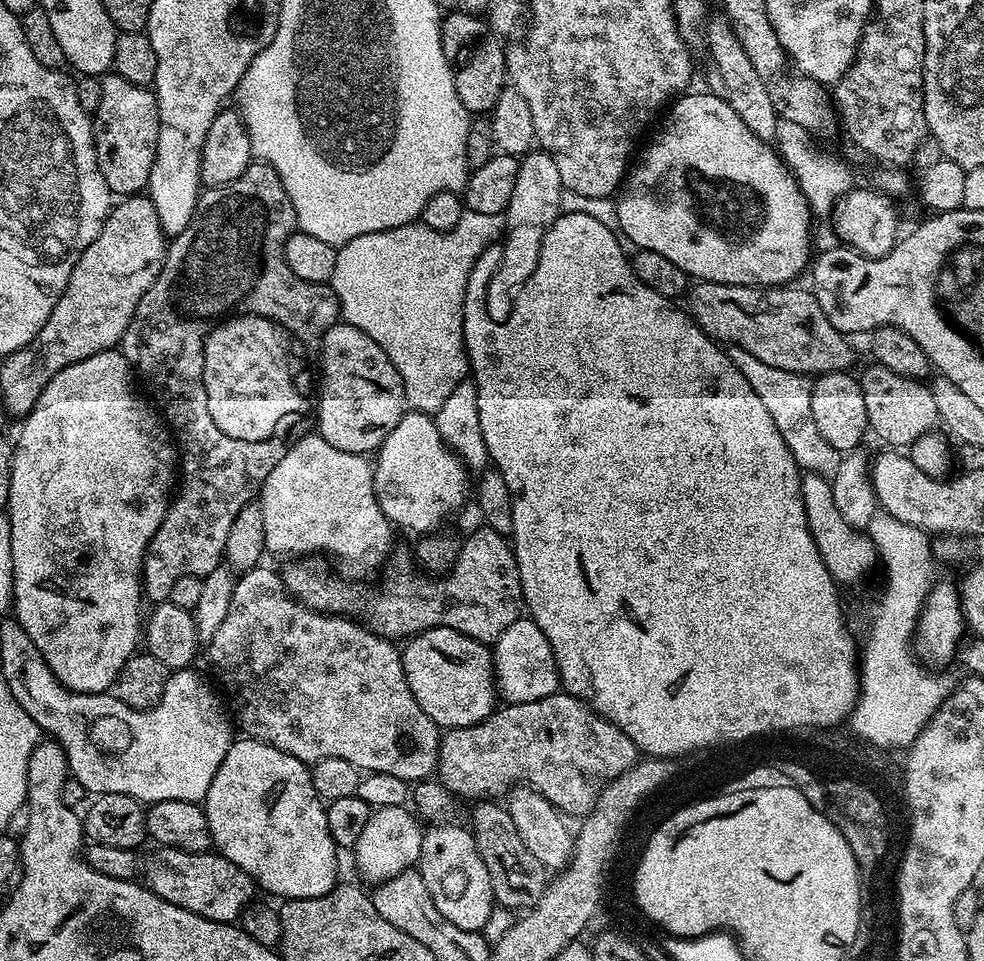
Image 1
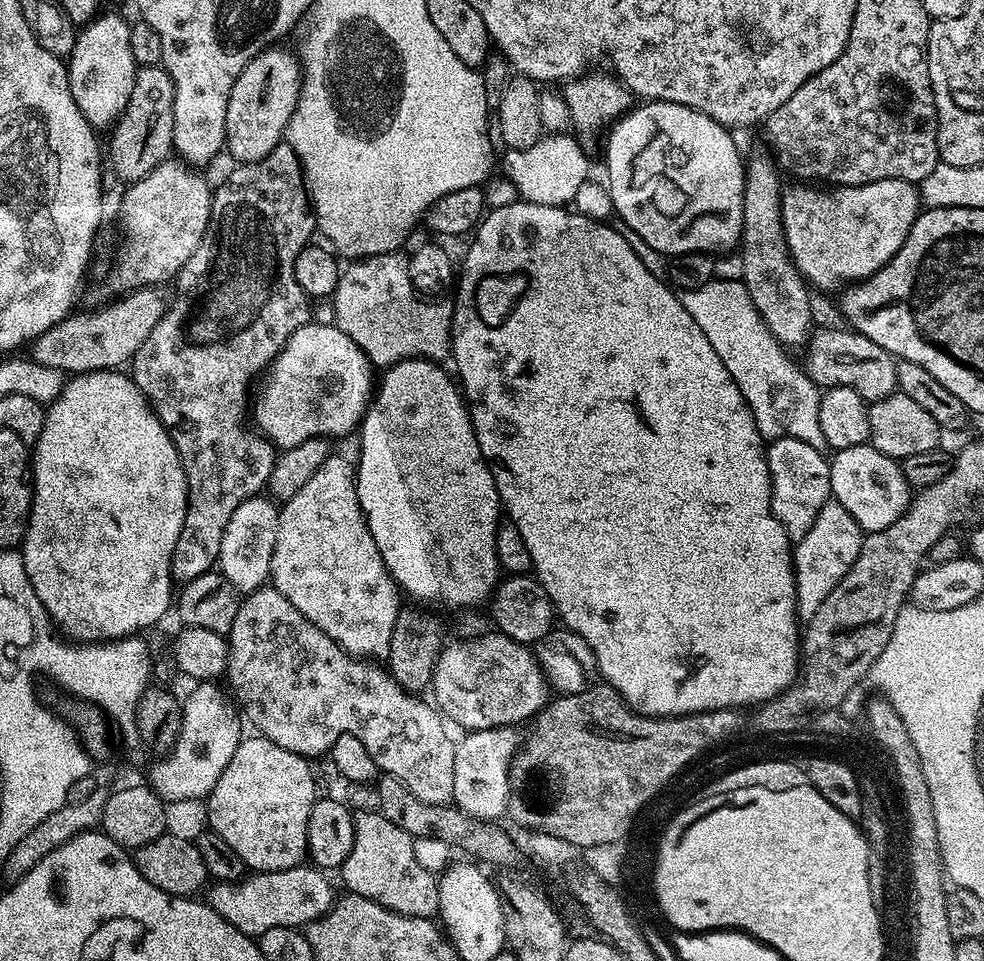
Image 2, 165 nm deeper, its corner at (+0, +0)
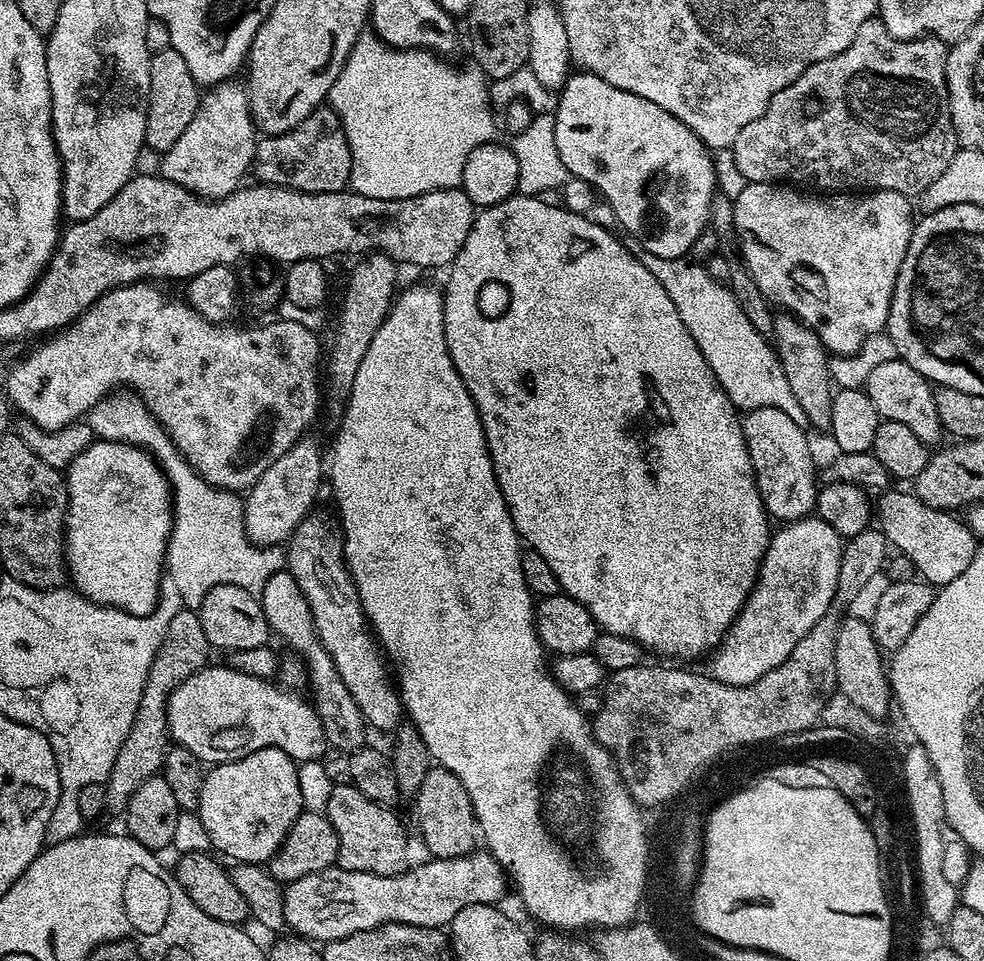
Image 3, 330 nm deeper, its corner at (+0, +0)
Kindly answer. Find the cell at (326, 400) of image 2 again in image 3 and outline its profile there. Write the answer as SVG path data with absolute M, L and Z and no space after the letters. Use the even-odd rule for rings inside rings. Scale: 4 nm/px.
M141 282L139 284L122 284L119 288L111 288L110 291L107 292L105 296L100 296L96 299L94 304L91 304L85 312L80 315L80 317L66 328L61 328L55 334L49 335L47 339L43 342L45 344L40 344L36 349L33 350L29 356L24 356L20 361L17 362L16 365L13 366L12 369L8 372L8 385L6 385L6 391L8 393L8 399L10 401L11 407L13 409L16 408L20 411L19 415L23 417L25 420L32 420L38 426L42 426L46 430L50 430L53 432L54 430L58 430L59 428L64 428L68 424L77 423L81 418L87 417L88 413L92 411L92 408L96 405L97 400L104 399L105 396L109 395L117 386L123 386L125 389L131 390L136 393L137 396L140 397L140 400L148 407L149 410L154 414L154 418L156 421L166 429L168 432L168 436L174 442L174 446L184 455L184 461L189 464L192 469L199 474L207 484L215 486L217 489L223 490L225 492L235 492L237 494L243 493L245 490L252 487L253 484L256 483L256 479L263 474L264 471L272 464L273 460L277 460L278 458L282 458L282 454L286 454L286 450L290 450L296 444L299 444L302 437L305 435L304 432L308 428L308 423L311 422L312 419L316 416L316 407L320 404L320 388L322 392L322 356L320 360L320 340L315 331L313 329L307 328L306 326L299 325L298 322L292 322L288 320L281 320L279 318L273 319L273 324L264 324L261 328L228 328L232 326L217 326L215 324L211 324L206 318L202 318L202 314L198 314L195 310L190 307L187 302L183 299L180 300L164 300L164 292L163 287L157 286L152 282Z

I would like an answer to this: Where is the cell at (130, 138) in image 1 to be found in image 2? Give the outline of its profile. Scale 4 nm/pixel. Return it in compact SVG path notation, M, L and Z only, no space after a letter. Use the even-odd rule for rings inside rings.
M140 66L136 69L134 88L130 90L130 102L126 102L126 110L122 110L120 119L112 125L108 144L106 140L106 160L112 163L112 172L123 182L131 182L146 178L154 166L173 155L172 134L174 132L174 82L170 74L162 66Z

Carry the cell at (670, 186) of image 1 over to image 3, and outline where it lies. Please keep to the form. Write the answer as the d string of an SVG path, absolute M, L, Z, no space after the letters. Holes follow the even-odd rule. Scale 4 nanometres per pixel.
M576 70L569 75L564 87L559 89L554 119L554 142L558 142L558 155L561 156L562 166L566 166L569 177L594 185L597 193L603 199L604 196L608 199L617 222L637 240L635 243L639 247L650 250L650 254L658 254L658 258L680 258L685 255L686 250L691 249L704 228L709 227L712 199L718 195L716 168L712 165L713 153L708 145L700 141L698 134L694 134L694 130L687 128L678 118L674 118L674 114L662 110L662 106L654 106L654 102L646 102L646 98L638 98L638 94L630 94L626 90L618 90L618 86L610 86L610 82L598 78L593 72Z

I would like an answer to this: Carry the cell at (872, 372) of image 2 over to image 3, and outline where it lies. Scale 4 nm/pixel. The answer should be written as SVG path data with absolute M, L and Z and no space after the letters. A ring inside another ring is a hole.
M897 358L884 362L882 366L876 366L872 376L867 380L866 391L870 402L874 402L874 410L878 410L881 420L902 422L902 426L910 426L910 430L918 434L923 444L929 446L939 445L939 440L945 439L946 433L938 418L938 406L934 406L933 385L905 360Z

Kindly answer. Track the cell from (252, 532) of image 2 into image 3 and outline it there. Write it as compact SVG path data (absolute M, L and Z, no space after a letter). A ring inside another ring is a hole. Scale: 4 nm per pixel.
M308 438L301 439L282 458L273 460L244 498L244 529L257 547L275 547L291 539L297 526L311 513L320 492L320 479L326 476L326 456Z

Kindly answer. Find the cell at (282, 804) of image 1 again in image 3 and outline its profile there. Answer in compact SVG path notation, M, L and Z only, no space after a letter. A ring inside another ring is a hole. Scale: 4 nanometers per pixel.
M263 748L241 760L215 765L204 777L198 813L217 853L225 852L241 864L263 865L282 846L303 808L297 761L277 748Z

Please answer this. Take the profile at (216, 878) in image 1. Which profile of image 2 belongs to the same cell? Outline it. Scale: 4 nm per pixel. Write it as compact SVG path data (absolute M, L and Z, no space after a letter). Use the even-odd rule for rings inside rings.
M315 866L304 867L277 872L252 872L239 882L221 880L207 889L206 903L218 915L226 918L230 926L253 938L266 934L266 930L274 930L274 926L303 929L327 914L334 903L332 884L324 877L327 875Z

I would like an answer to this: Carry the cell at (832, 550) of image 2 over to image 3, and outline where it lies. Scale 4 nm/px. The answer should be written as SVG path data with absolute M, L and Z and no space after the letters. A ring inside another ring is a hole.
M809 514L803 520L794 520L785 523L783 526L771 533L768 549L764 555L764 560L760 564L760 575L756 577L756 584L752 587L752 593L748 595L748 600L740 607L739 614L732 622L732 627L724 634L721 643L715 645L714 651L707 657L707 675L713 677L722 684L730 686L746 686L758 682L764 674L770 674L806 638L806 634L826 614L830 602L836 593L838 586L838 566L842 562L842 550L844 540L818 515Z

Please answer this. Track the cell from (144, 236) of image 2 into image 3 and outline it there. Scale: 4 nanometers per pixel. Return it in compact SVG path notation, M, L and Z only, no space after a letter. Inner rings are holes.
M225 82L223 84L213 84L210 90L205 91L200 97L200 105L190 118L190 126L159 157L159 175L166 180L173 180L176 184L181 184L188 192L195 192L196 195L204 197L205 200L221 200L223 196L229 196L241 187L244 175L249 175L256 159L256 146L258 143L258 129L252 122L252 111L248 105L248 93L243 83Z

